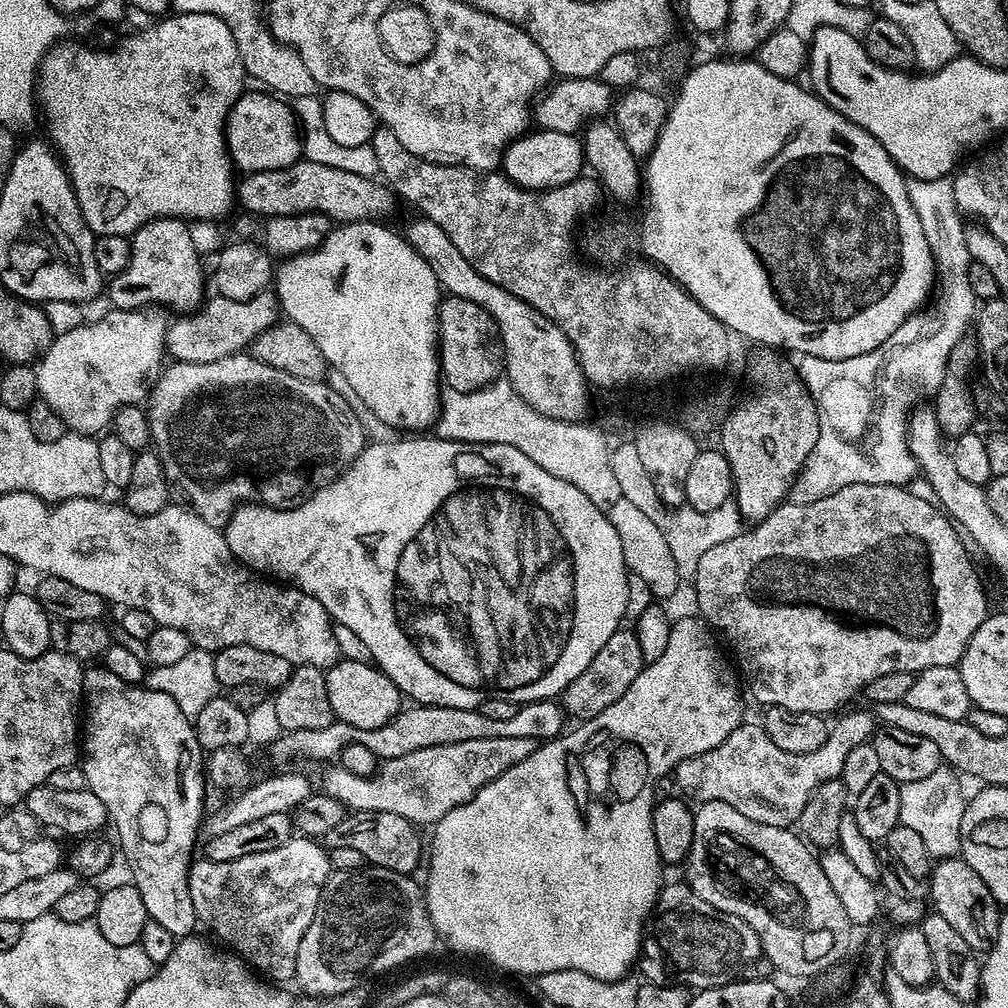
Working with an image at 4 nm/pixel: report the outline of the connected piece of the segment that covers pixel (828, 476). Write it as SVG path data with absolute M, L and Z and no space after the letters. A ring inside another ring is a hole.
M909 179L908 197L932 251L940 297L932 309L929 307L923 314L913 314L908 319L907 327L916 332L901 331L866 354L841 360L799 357L799 378L818 410L818 442L814 442L810 458L806 458L804 468L788 490L787 499L791 503L818 502L818 498L826 498L842 490L842 486L908 486L912 479L917 479L916 459L908 449L906 412L900 409L900 400L914 399L916 392L923 388L936 390L939 387L953 349L973 323L978 301L974 290L970 290L970 257L964 241L966 226L960 222L962 216L954 202L952 180Z

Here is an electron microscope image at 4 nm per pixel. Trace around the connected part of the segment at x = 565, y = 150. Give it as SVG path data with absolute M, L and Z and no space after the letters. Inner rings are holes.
M528 130L524 135L516 137L505 148L502 157L502 172L509 180L517 184L519 188L529 188L531 192L546 192L550 188L566 186L571 180L581 179L585 171L584 145L579 135L558 130Z

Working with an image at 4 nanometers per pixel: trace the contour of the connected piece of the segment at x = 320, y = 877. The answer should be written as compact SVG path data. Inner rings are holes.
M300 834L278 850L246 854L234 862L197 859L188 870L190 902L194 902L197 921L203 927L205 924L221 945L229 944L224 946L261 977L272 982L291 981L296 975L302 934L314 922L320 895L332 871L325 845Z

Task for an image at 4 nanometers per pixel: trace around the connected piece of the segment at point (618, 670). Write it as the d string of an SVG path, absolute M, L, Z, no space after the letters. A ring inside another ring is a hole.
M624 631L615 632L610 642L606 642L606 646L602 646L602 650L594 654L590 666L586 666L586 670L582 670L582 674L578 674L578 678L574 678L574 682L564 688L562 707L576 722L594 718L602 714L606 706L614 706L614 702L618 702L618 698L622 698L622 694L630 690L630 682L634 682L634 678L638 678L638 674L643 670L646 661L642 658L642 648L638 646L635 631Z

